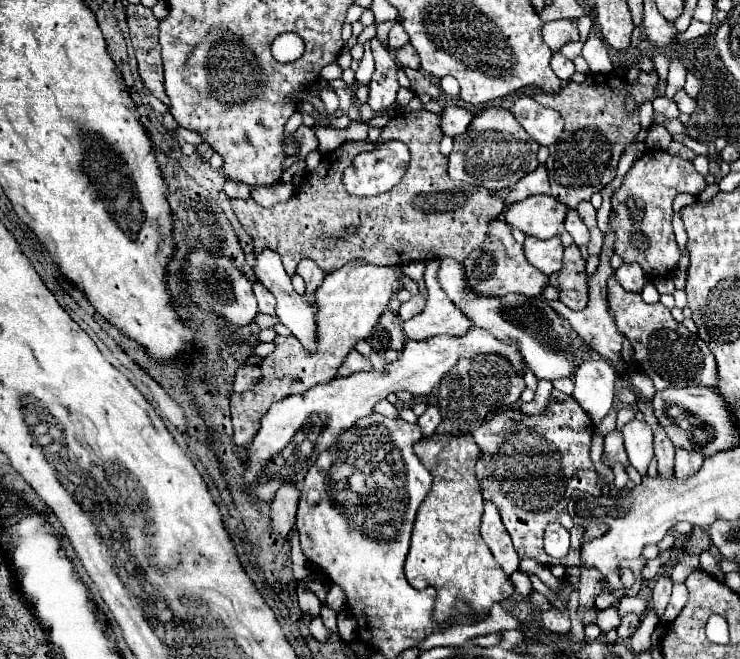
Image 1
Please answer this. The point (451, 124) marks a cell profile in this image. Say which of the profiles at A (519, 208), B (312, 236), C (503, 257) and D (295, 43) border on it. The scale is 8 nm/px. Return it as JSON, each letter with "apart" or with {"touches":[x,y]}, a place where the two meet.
{"A":"apart","B":{"touches":[439,126]},"C":"apart","D":"apart"}

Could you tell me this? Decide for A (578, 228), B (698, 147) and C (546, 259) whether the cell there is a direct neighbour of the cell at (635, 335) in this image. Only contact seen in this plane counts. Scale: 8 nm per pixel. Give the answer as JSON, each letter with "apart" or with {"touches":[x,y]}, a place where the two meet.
{"A":"apart","B":"apart","C":"apart"}

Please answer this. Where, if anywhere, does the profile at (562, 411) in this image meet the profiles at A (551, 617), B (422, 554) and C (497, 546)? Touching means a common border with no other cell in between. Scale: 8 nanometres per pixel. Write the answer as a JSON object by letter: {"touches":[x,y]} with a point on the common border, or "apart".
{"A":"apart","B":{"touches":[475,466]},"C":{"touches":[504,526]}}

